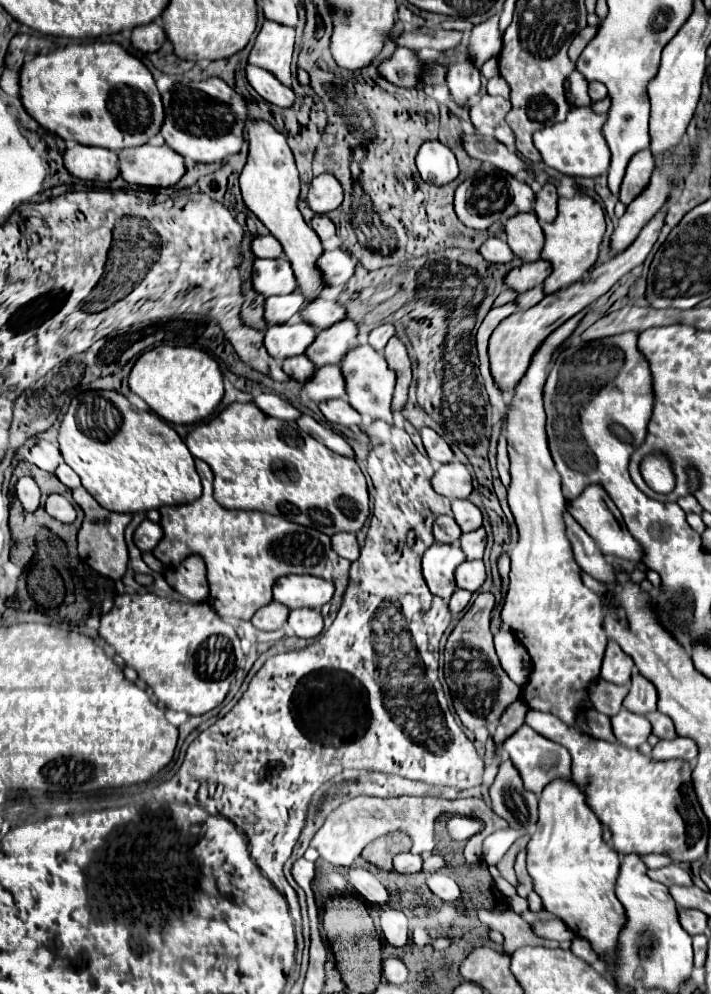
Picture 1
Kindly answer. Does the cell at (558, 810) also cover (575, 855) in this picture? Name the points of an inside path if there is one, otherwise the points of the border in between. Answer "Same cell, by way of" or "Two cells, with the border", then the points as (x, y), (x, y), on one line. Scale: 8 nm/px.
Same cell, by way of (565, 834)

